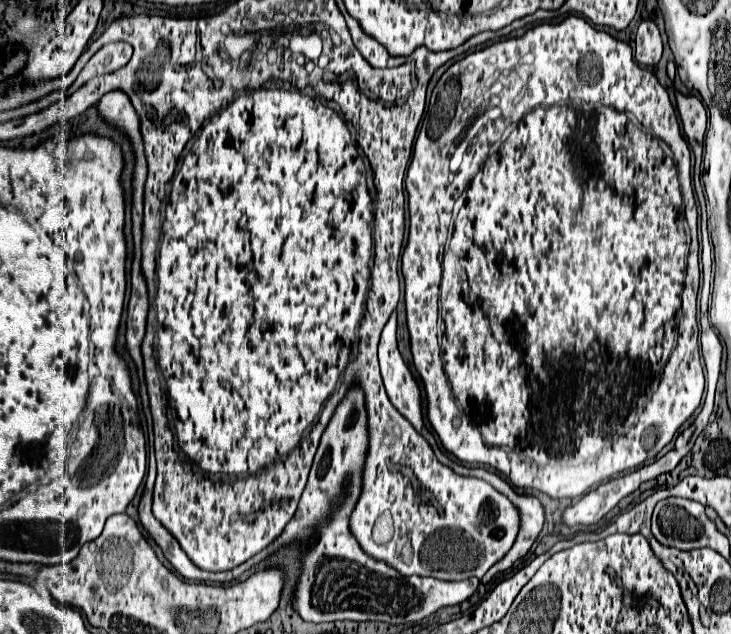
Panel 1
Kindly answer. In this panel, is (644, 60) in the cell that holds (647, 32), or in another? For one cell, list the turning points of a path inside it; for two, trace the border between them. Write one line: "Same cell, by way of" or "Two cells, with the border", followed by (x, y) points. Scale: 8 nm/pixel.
Same cell, by way of (648, 47)

